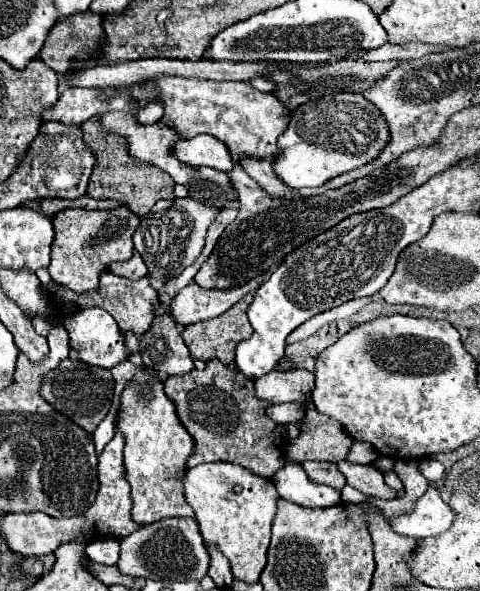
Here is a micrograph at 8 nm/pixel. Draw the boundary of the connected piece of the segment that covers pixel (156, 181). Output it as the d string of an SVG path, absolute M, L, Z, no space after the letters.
M94 116L92 120L86 120L82 124L82 130L84 130L84 140L90 144L90 148L94 148L96 158L98 158L98 164L90 176L90 182L88 182L88 194L92 198L118 200L118 202L126 204L136 216L146 216L158 200L174 198L176 184L172 182L172 178L158 166L152 166L152 164L132 158L128 152L126 138L116 132L104 130L102 124L98 122L98 116Z

